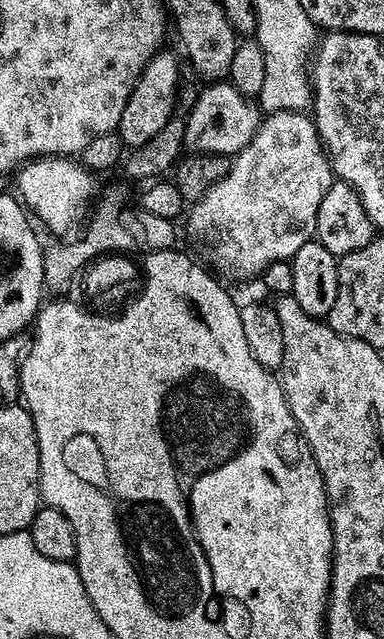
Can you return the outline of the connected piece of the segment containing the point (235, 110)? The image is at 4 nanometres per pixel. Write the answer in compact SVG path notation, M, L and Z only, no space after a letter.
M229 80L203 85L197 91L195 104L186 114L185 149L219 156L239 154L256 136L260 110L251 99L236 92Z

